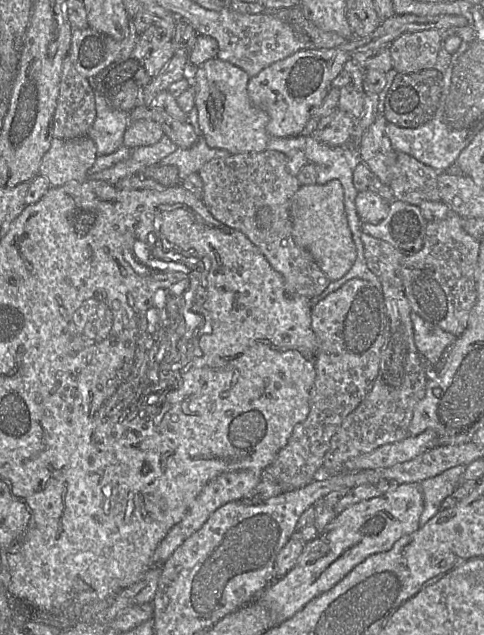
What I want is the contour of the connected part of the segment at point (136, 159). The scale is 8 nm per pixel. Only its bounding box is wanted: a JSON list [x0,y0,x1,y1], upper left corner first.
[88,135,177,185]

